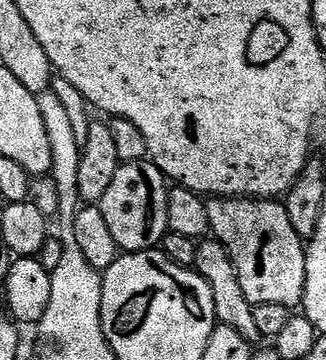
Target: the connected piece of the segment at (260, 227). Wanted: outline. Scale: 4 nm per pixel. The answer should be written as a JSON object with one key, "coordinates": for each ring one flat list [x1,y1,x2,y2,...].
{"coordinates":[[211,202,206,207,214,239,225,246,247,301,260,308,298,309,303,303,305,290,307,248,297,230,293,230,293,222,286,207,279,202]]}

